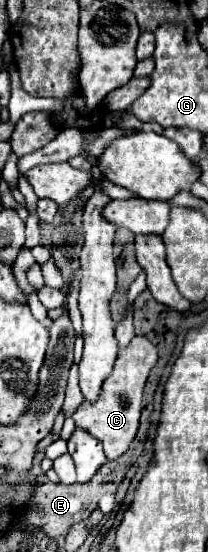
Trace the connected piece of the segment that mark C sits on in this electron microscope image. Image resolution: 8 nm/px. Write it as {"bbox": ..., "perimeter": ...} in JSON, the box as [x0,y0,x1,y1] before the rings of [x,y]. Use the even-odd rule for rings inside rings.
{"bbox":[72,337,158,461],"perimeter":[[[134,337],[132,343],[118,353],[114,371],[110,379],[106,379],[98,403],[84,401],[80,409],[72,415],[78,429],[88,431],[92,437],[96,437],[104,445],[104,453],[110,461],[122,457],[138,433],[140,411],[142,411],[142,389],[156,359],[158,359],[156,347],[146,337]]]}

